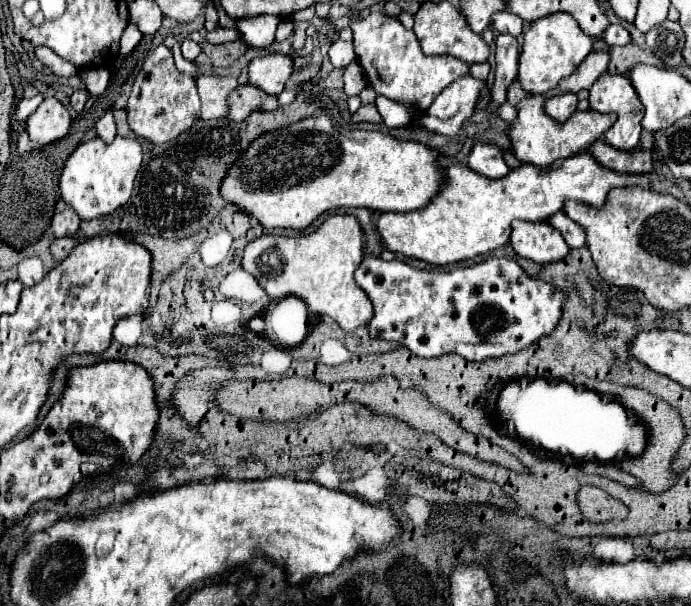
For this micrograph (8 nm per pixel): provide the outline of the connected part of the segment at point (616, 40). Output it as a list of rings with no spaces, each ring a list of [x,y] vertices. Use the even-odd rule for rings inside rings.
[[[610,24],[604,34],[600,36],[608,46],[624,46],[624,44],[630,44],[632,38],[630,38],[630,32],[620,26],[620,24]]]

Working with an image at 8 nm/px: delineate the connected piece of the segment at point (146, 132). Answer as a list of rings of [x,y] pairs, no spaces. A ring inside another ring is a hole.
[[[160,44],[148,54],[146,62],[142,64],[142,70],[134,80],[126,112],[128,112],[128,124],[136,132],[136,136],[146,138],[152,144],[164,144],[174,140],[182,130],[190,128],[198,118],[200,98],[196,92],[196,80],[174,66],[172,50],[168,46]]]

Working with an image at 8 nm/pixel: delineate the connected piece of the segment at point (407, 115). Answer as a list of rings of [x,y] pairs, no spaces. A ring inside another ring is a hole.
[[[378,96],[376,98],[376,106],[378,106],[378,112],[382,114],[384,124],[388,128],[400,128],[400,126],[410,124],[412,108],[404,106],[404,102],[390,102],[390,98]]]

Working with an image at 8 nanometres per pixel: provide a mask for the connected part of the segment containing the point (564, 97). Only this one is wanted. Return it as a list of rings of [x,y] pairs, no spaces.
[[[556,94],[556,96],[548,98],[546,114],[558,122],[564,122],[572,116],[572,112],[576,112],[576,104],[578,104],[576,94]]]

